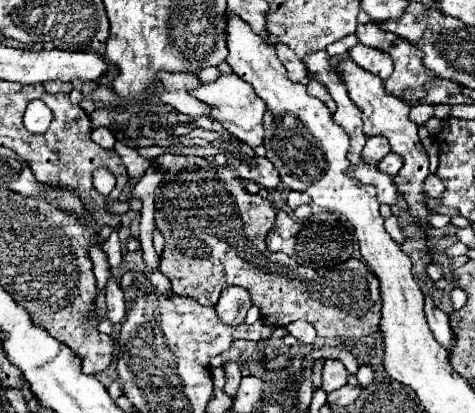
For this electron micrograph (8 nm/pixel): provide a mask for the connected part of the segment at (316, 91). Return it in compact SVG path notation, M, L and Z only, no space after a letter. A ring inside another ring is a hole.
M311 80L309 82L309 86L307 86L307 92L309 92L309 96L315 96L315 98L319 98L331 112L335 112L335 102L333 102L333 98L329 96L329 92L325 92L323 88L321 88L321 84L317 84L315 80Z

